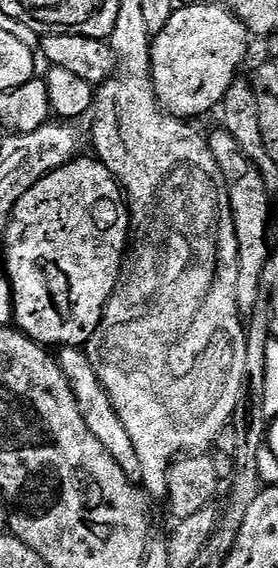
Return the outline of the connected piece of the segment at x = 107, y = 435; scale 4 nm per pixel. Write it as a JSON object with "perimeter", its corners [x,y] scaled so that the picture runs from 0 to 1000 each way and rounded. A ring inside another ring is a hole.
{"perimeter":[[[230,611],[209,621],[205,632],[216,651],[230,655],[248,680],[273,697],[277,717],[313,746],[317,757],[371,782],[371,789],[399,799],[399,806],[428,819],[428,824],[439,824],[446,836],[482,854],[504,854],[514,833],[507,815],[493,798],[486,798],[486,789],[478,789],[478,778],[471,778],[457,757],[442,752],[442,743],[428,739],[428,732],[406,718],[403,704],[374,683],[353,653],[335,650],[317,621],[288,611]]]}

